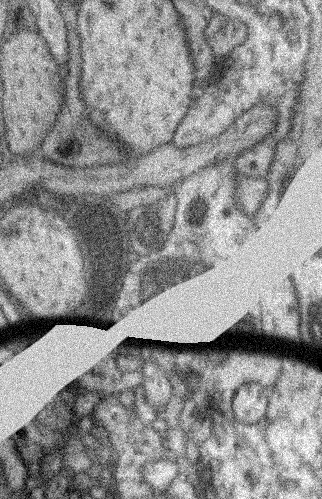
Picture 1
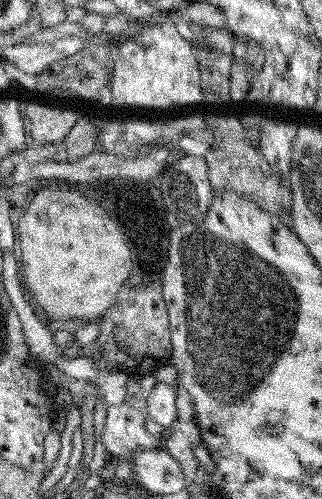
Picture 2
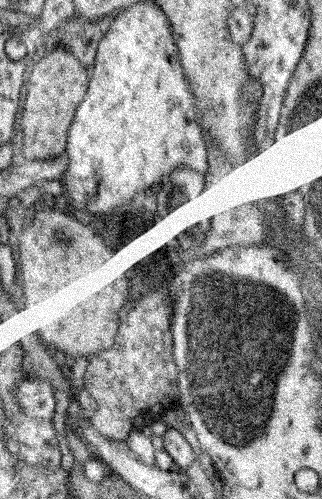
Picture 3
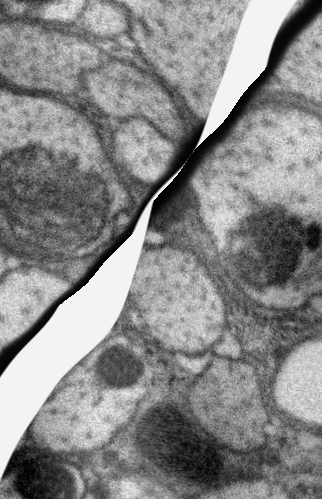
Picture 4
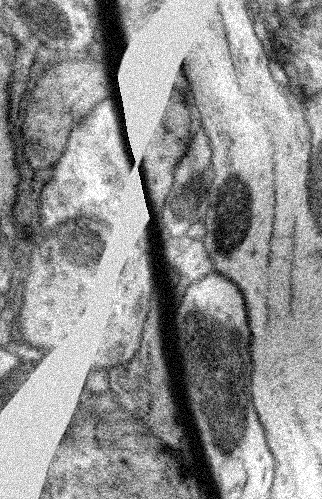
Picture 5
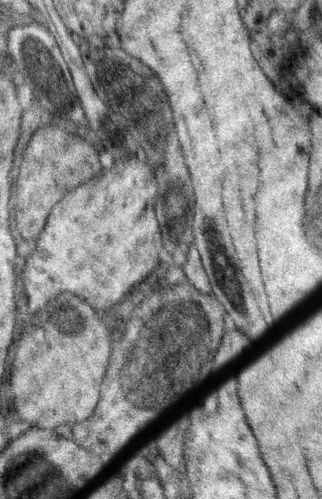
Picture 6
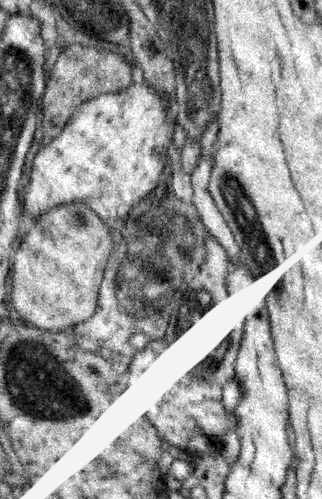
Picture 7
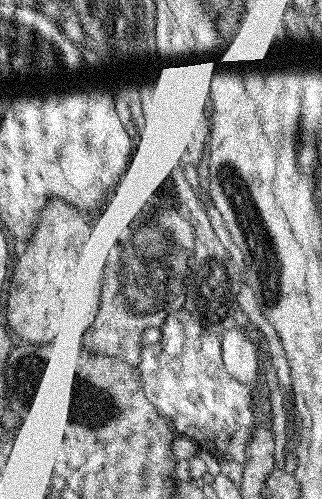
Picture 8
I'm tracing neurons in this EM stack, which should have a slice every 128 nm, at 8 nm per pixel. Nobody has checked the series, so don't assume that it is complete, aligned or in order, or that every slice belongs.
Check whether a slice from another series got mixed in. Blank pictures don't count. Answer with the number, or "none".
4

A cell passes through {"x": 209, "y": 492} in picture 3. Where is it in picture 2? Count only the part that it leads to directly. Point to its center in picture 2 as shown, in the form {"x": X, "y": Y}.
{"x": 186, "y": 440}

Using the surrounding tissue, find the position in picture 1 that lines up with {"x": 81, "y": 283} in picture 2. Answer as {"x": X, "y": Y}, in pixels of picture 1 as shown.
{"x": 49, "y": 301}

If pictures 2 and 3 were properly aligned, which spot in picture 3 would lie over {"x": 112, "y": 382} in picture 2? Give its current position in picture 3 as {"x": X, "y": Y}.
{"x": 122, "y": 412}

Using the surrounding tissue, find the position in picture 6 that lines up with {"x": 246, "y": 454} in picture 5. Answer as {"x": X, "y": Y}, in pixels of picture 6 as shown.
{"x": 234, "y": 456}

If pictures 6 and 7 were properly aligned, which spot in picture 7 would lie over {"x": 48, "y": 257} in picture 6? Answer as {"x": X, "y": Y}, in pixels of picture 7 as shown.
{"x": 62, "y": 150}

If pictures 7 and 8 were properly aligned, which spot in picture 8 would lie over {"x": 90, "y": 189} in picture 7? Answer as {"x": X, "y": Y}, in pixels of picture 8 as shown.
{"x": 57, "y": 162}

